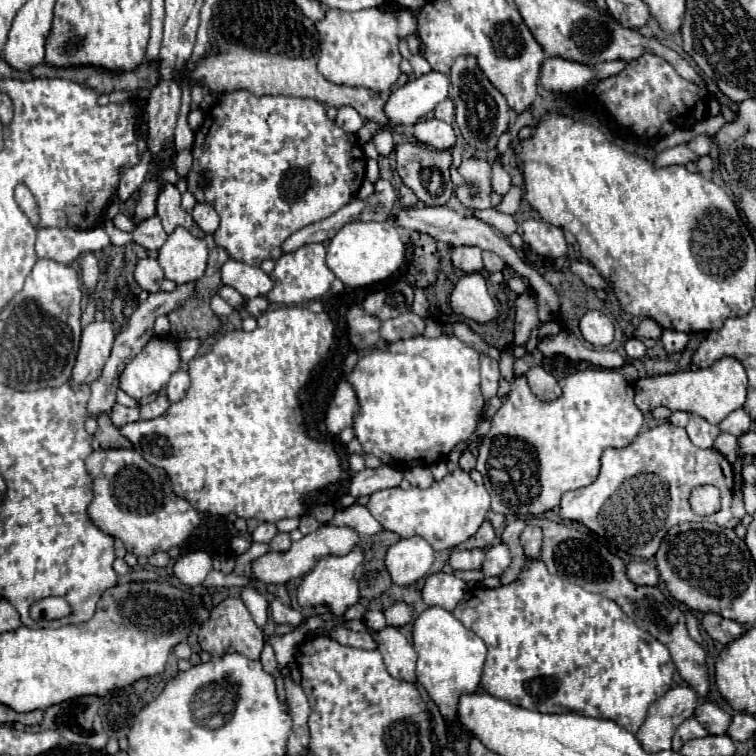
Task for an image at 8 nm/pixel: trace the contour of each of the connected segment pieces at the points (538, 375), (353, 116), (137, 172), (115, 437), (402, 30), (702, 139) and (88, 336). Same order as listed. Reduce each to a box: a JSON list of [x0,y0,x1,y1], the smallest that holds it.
[[526,366,560,400],[336,106,362,134],[118,150,150,202],[92,414,130,450],[314,8,416,92],[688,136,712,156],[72,320,116,388]]

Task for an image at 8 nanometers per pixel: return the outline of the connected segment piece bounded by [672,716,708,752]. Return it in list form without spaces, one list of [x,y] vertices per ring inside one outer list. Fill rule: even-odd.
[[[692,716],[688,720],[684,720],[680,724],[680,728],[674,732],[674,744],[672,744],[672,750],[678,752],[680,746],[686,742],[686,740],[692,740],[692,738],[704,738],[708,732],[704,730],[704,726]]]

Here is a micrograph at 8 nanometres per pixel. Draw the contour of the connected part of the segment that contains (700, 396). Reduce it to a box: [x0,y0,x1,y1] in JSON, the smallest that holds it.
[636,356,748,426]

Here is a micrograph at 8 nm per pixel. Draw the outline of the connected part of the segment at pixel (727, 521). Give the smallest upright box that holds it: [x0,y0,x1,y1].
[558,422,738,558]

